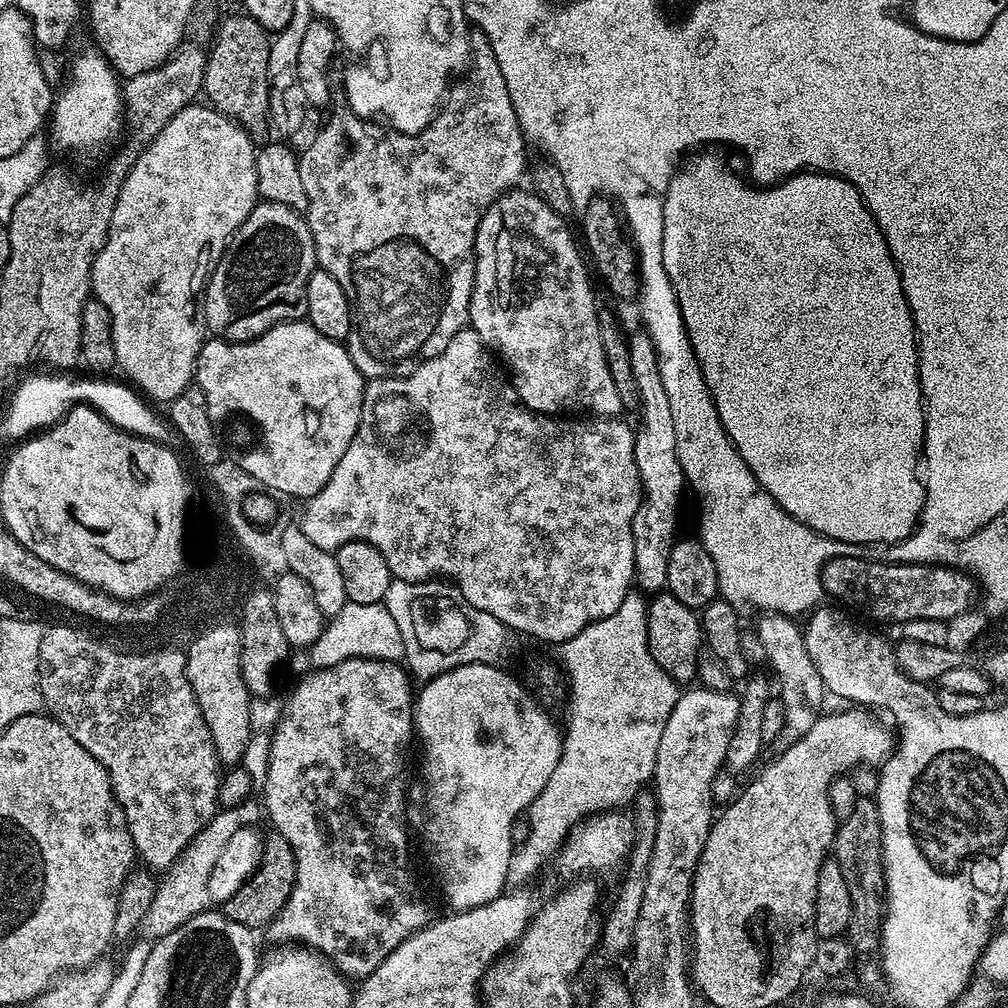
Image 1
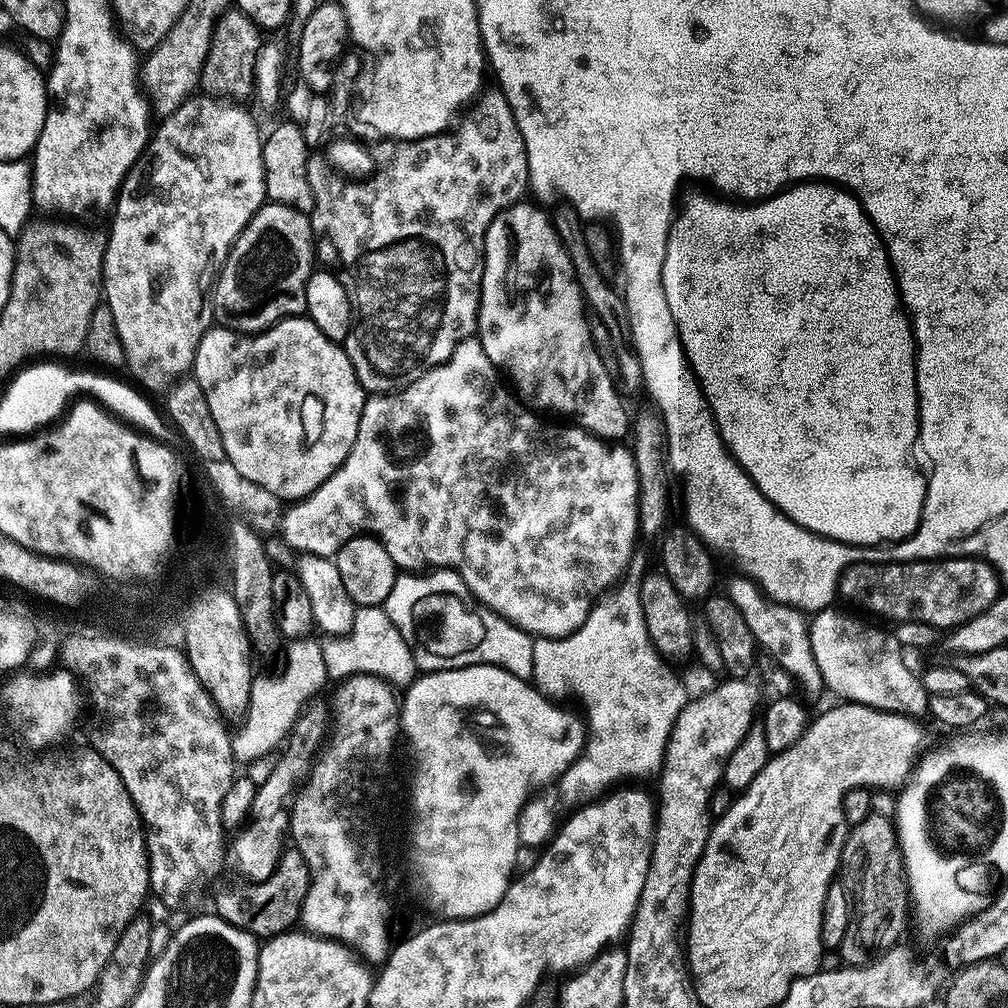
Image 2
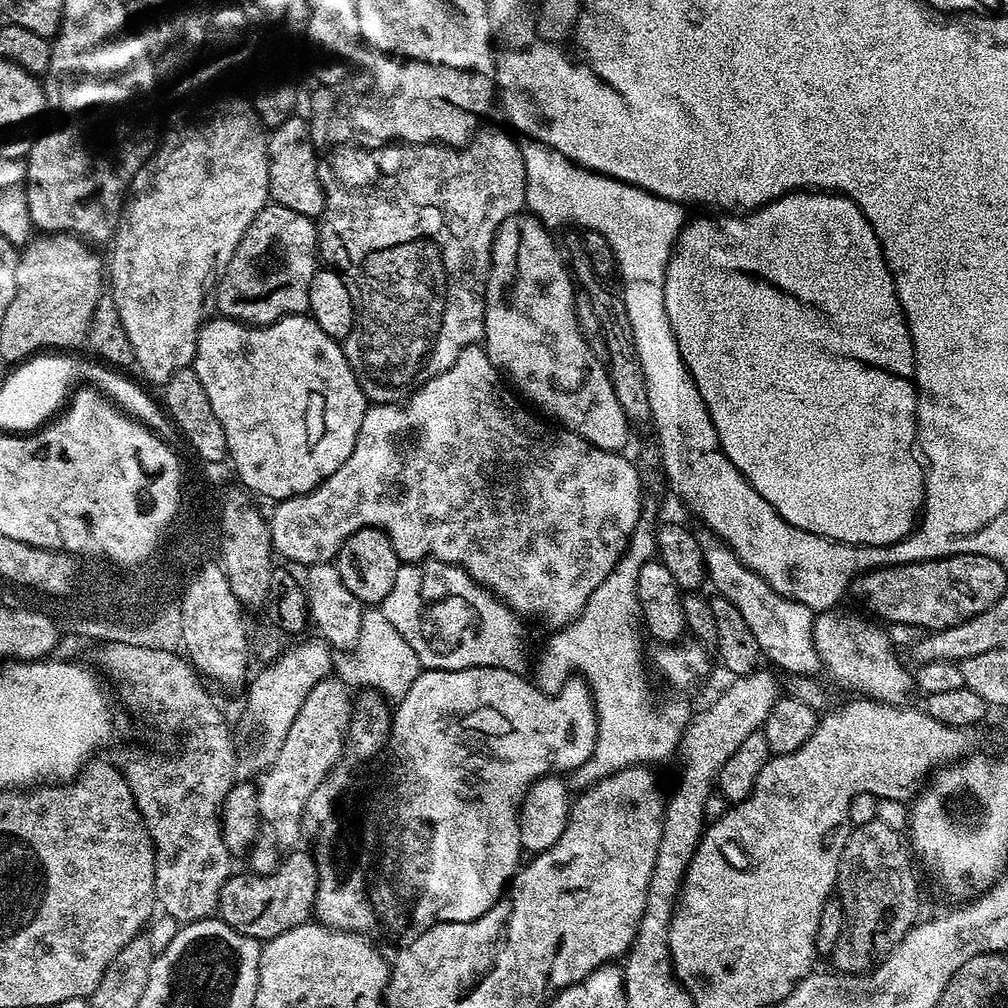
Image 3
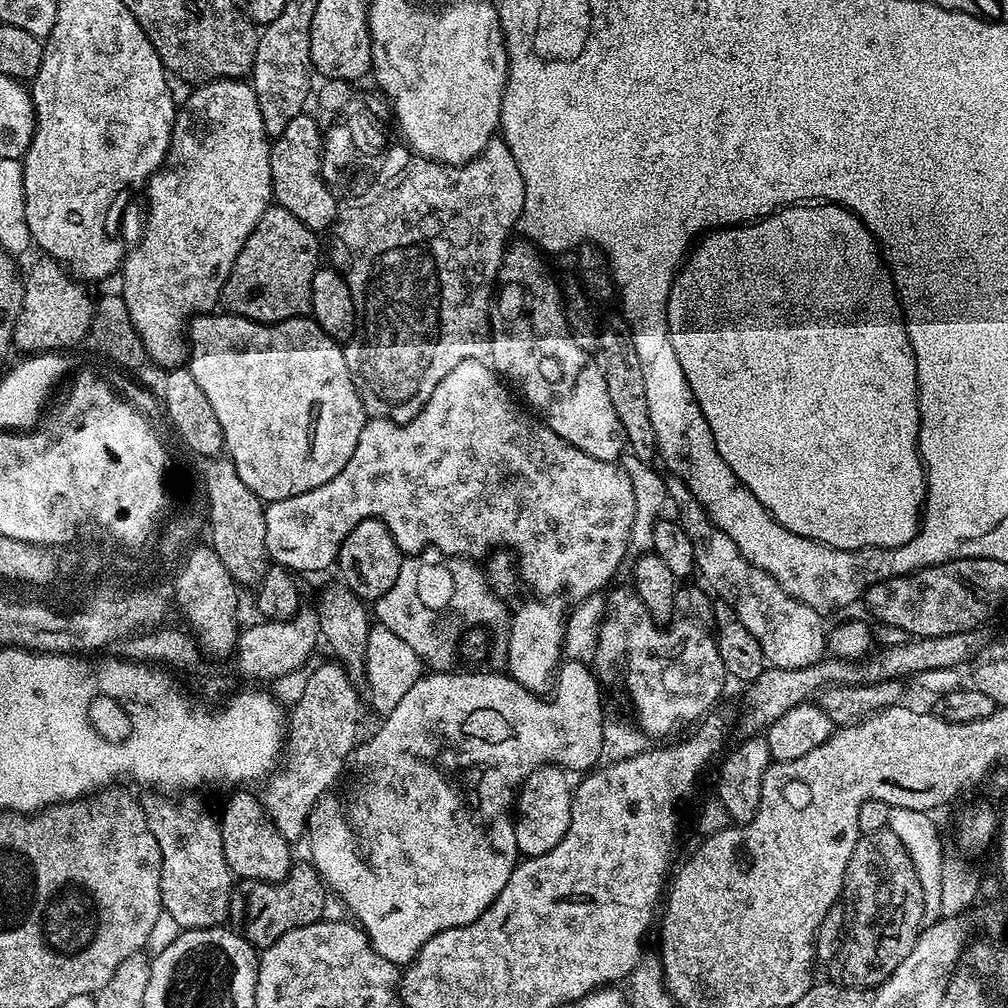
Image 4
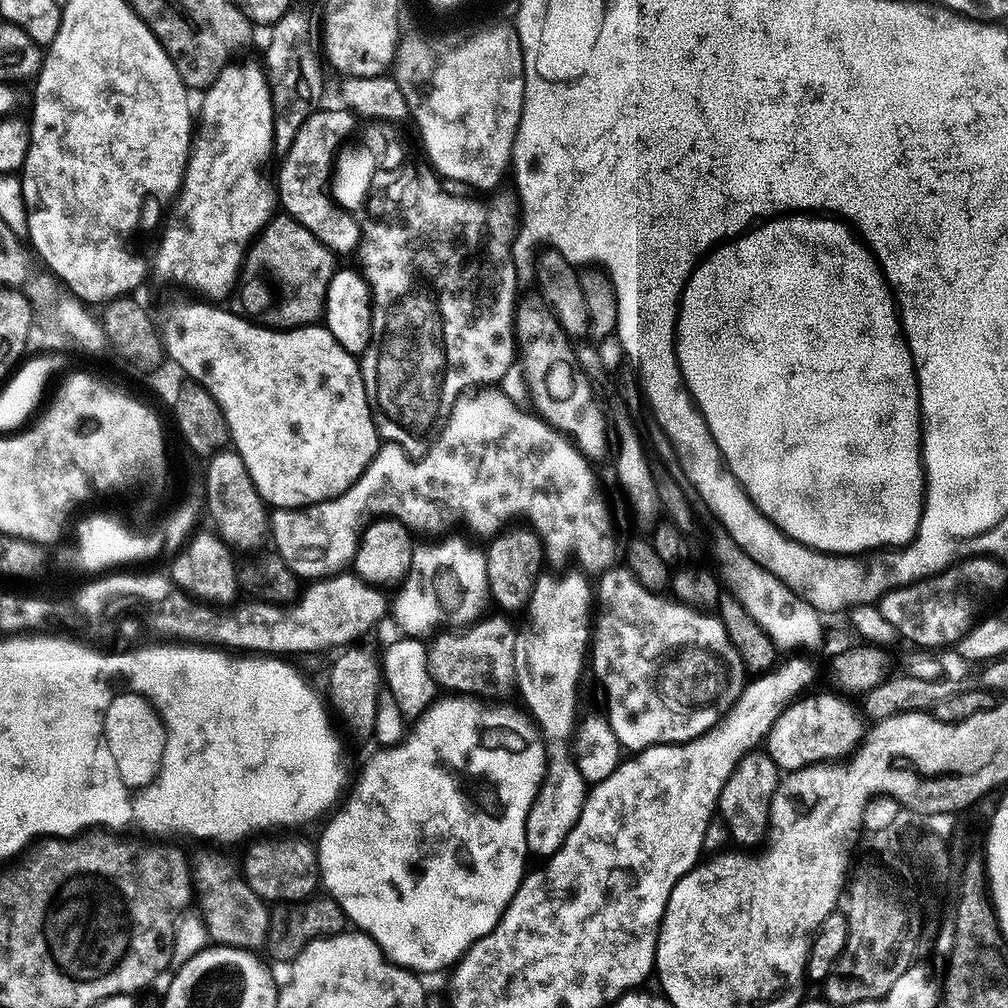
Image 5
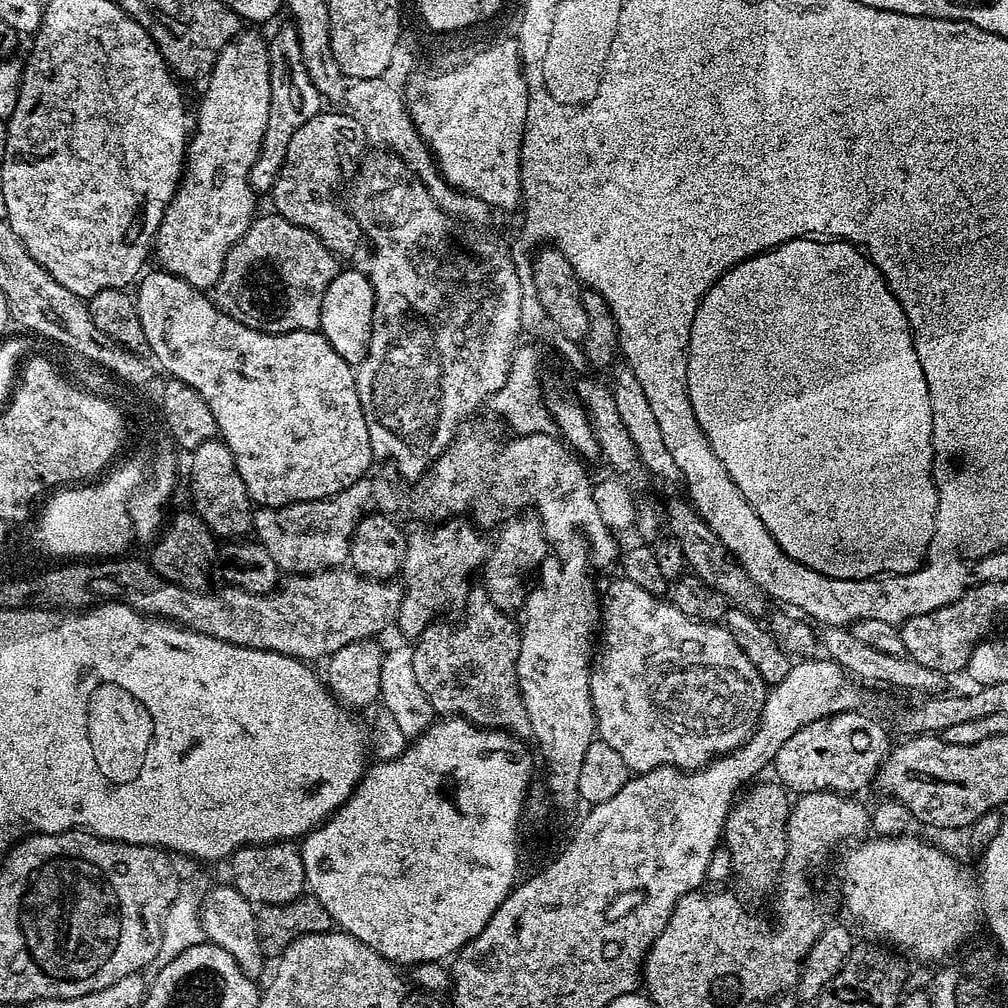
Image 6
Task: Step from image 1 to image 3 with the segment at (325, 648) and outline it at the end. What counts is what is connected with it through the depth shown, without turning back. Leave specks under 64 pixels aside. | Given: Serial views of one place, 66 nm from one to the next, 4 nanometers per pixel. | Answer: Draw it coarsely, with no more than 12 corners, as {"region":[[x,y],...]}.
{"region":[[382,610],[365,611],[349,670],[399,702],[422,671]]}

